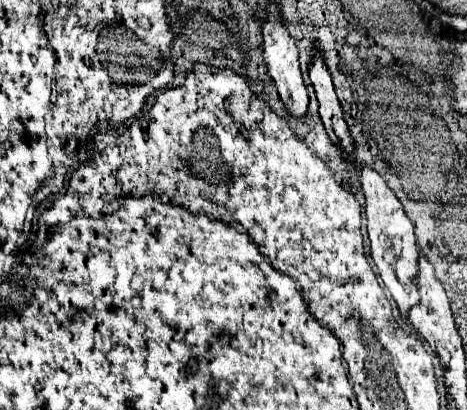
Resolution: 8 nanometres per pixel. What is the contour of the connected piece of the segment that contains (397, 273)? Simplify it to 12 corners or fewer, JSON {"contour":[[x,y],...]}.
{"contour":[[360,170],[372,260],[406,320],[420,302],[414,226],[384,178]]}

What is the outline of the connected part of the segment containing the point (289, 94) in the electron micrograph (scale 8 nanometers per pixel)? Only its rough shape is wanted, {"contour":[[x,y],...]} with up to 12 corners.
{"contour":[[276,6],[262,26],[264,60],[288,116],[304,120],[298,48]]}

